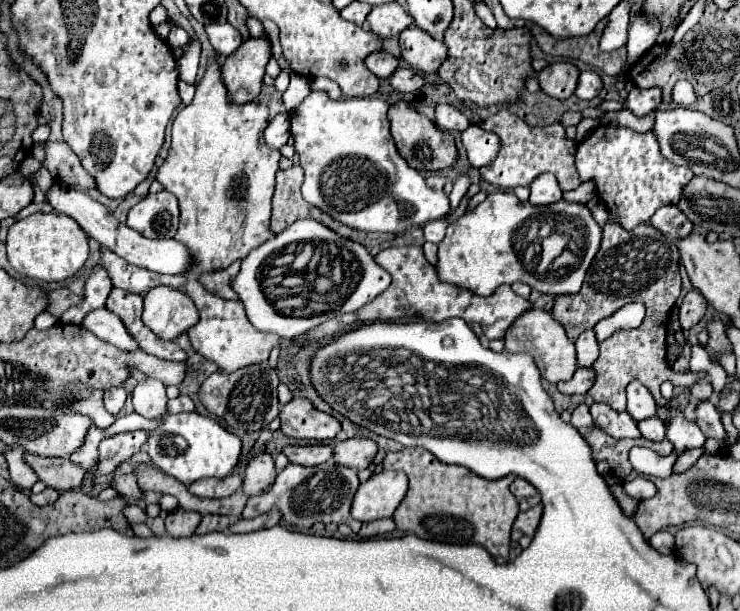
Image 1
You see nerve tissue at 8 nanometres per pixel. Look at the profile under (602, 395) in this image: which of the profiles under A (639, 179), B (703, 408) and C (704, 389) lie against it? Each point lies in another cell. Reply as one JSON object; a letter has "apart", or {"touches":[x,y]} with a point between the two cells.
{"A":{"touches":[634,227]},"B":"apart","C":{"touches":[696,380]}}

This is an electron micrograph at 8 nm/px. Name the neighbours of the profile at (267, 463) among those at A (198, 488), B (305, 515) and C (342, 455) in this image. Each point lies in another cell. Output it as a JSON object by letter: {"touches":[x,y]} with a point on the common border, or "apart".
{"A":{"touches":[242,480]},"B":{"touches":[265,490]},"C":"apart"}

